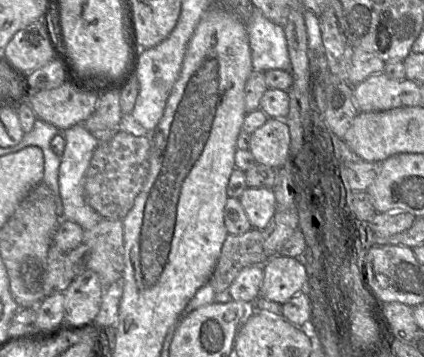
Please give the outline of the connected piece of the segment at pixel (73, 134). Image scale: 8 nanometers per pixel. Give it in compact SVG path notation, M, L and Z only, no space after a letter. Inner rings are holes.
M82 123L75 124L61 131L61 133L63 133L65 139L65 148L61 155L58 178L59 193L63 206L62 218L80 225L82 229L90 229L97 225L102 219L106 219L92 209L84 197L84 175L99 141Z

